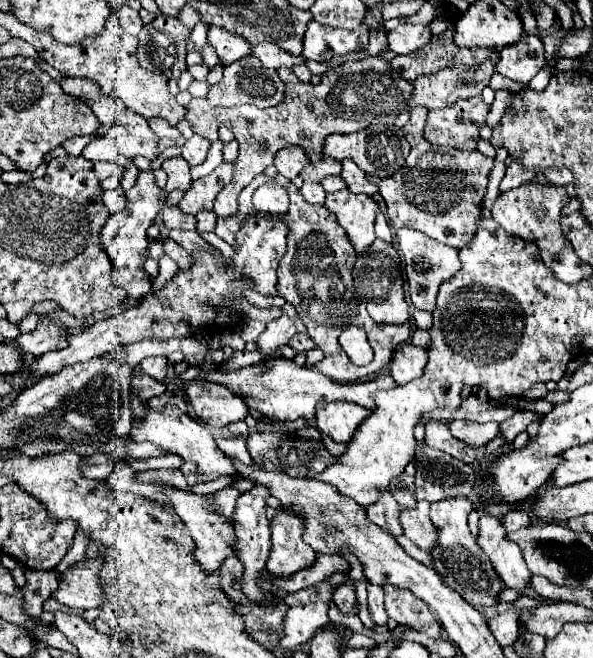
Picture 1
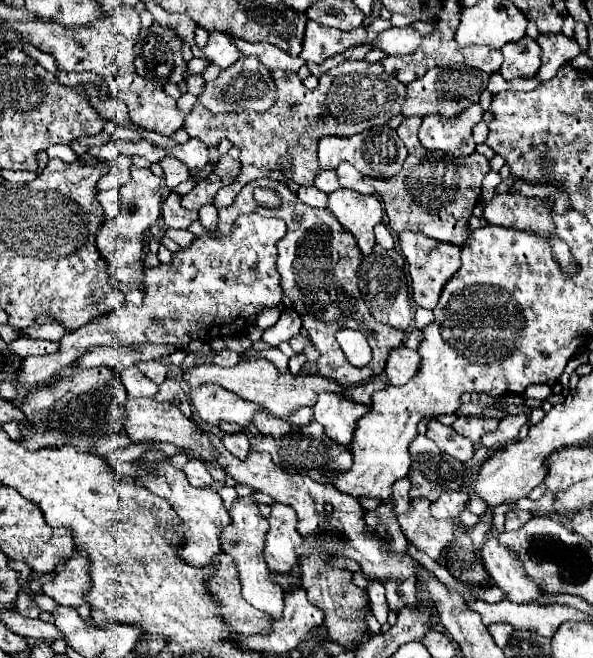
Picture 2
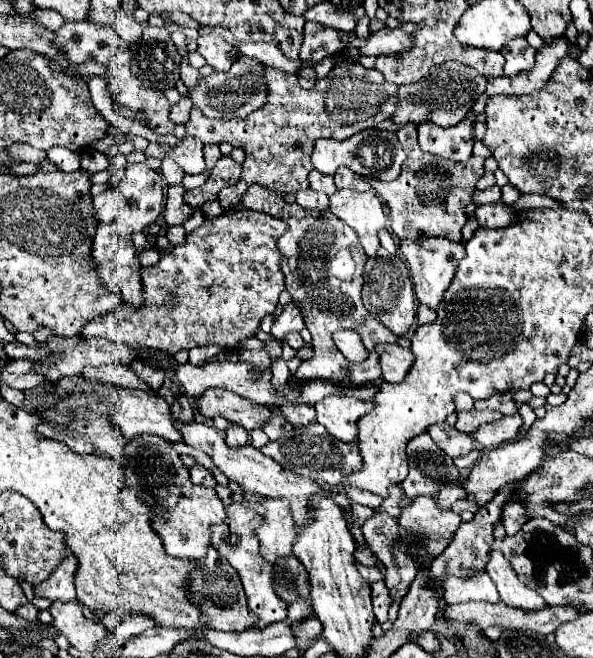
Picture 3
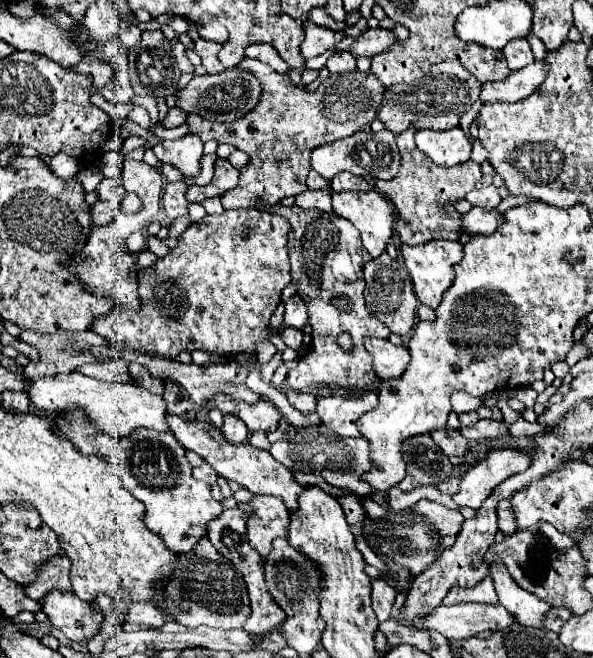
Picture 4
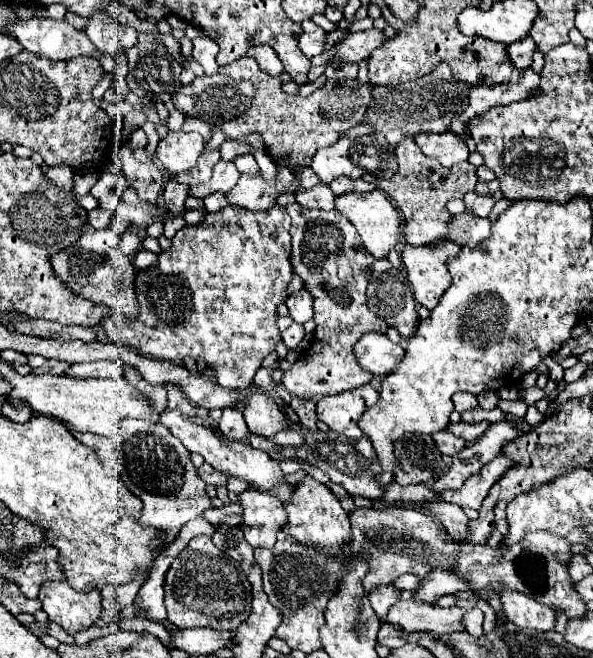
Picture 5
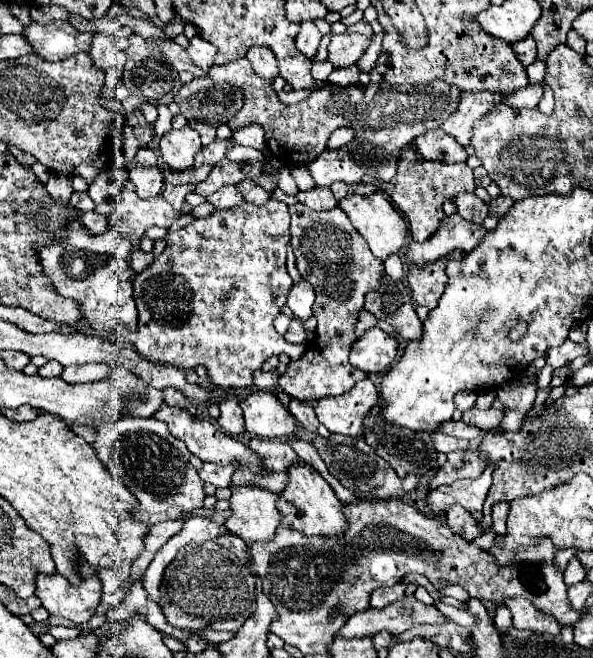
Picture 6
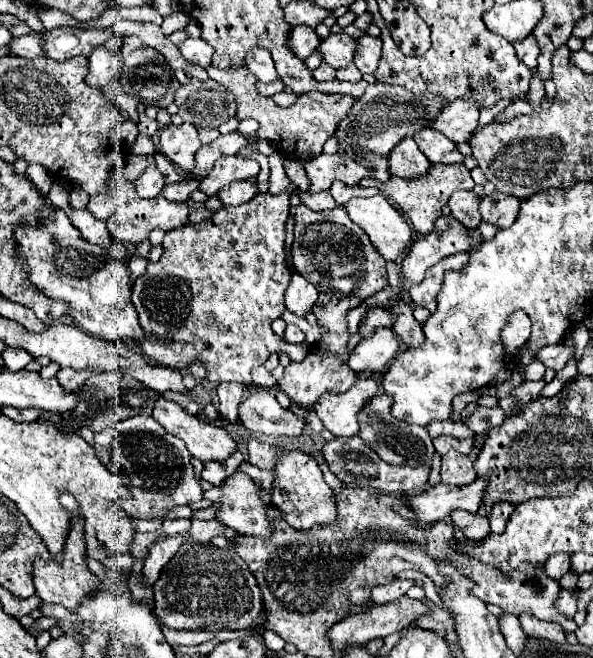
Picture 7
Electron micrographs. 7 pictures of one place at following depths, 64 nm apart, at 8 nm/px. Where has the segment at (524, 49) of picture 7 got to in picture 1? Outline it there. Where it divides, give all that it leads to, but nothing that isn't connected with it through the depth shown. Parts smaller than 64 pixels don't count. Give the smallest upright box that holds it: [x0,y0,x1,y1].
[496,34,544,84]

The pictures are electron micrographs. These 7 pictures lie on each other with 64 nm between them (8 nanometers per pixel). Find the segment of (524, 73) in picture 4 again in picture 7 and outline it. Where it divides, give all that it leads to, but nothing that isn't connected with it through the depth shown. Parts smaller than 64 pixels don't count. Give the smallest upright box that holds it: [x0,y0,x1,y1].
[430,100,478,142]

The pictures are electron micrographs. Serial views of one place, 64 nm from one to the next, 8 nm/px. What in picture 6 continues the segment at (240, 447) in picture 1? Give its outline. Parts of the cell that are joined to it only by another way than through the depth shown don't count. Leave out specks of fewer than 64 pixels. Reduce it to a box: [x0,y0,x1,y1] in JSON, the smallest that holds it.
[218,392,244,434]

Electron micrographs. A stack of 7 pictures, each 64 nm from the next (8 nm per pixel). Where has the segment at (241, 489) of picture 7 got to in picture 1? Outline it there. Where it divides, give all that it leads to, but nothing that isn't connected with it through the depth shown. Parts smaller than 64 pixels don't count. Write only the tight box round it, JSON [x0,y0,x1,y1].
[266,510,316,578]

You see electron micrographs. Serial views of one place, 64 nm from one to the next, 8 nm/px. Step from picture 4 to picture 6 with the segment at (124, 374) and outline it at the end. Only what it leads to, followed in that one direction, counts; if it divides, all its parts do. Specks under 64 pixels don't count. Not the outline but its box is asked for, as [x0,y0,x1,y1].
[60,364,112,384]

